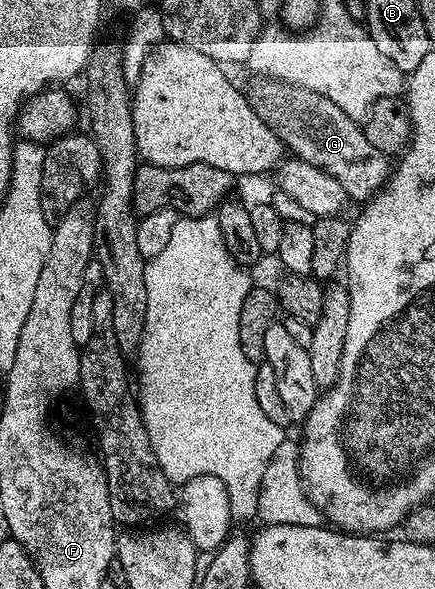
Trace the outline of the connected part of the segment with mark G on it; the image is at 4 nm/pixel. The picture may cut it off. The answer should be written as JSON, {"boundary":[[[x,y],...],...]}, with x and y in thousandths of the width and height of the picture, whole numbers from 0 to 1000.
{"boundary":[[[667,151],[644,158],[584,161],[579,175],[591,194],[648,239],[651,248],[683,272],[733,284],[772,304],[802,340],[839,345],[885,314],[901,292],[899,272],[864,256],[837,229],[825,207],[800,195],[749,163],[703,153]]]}

